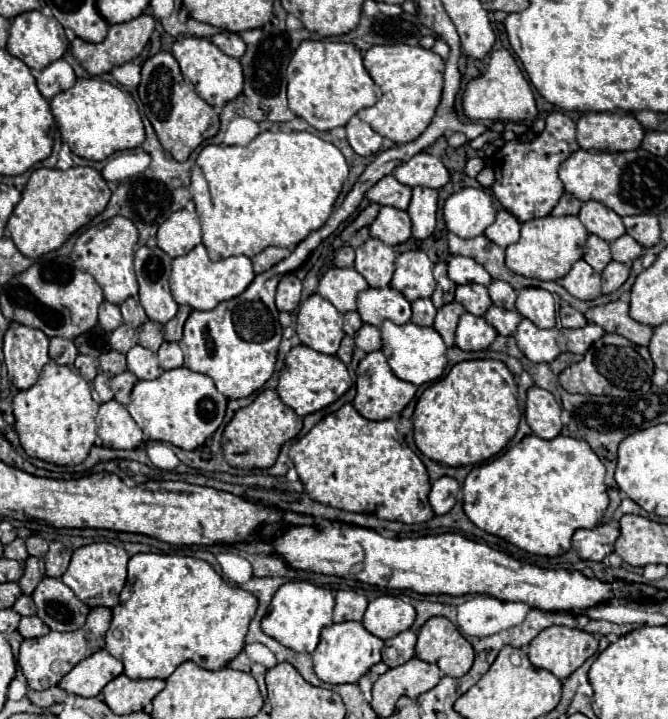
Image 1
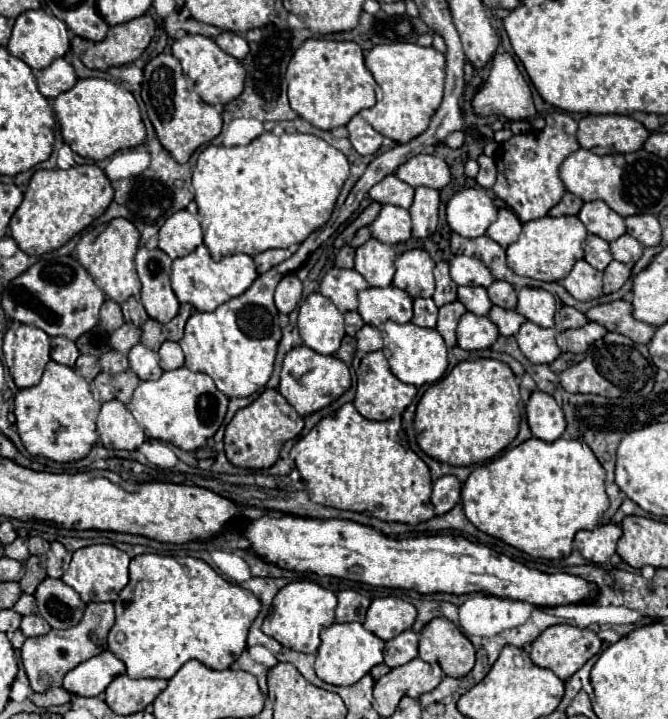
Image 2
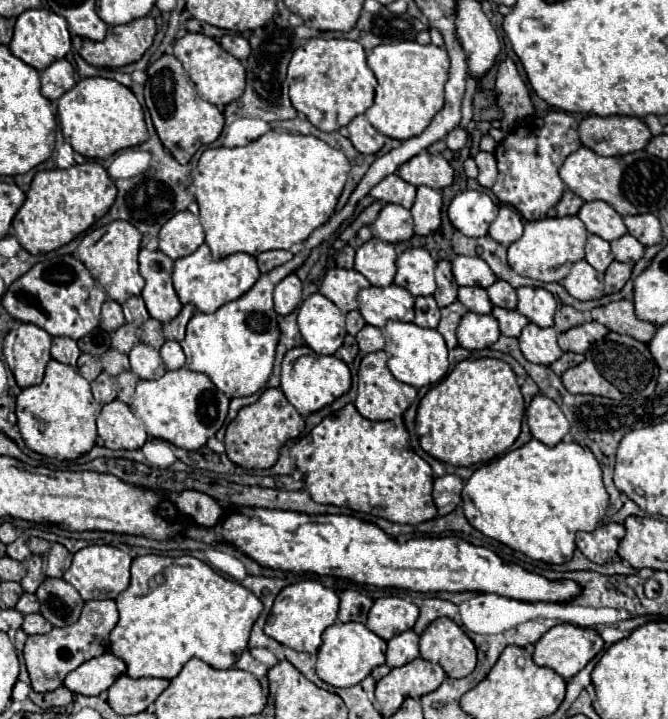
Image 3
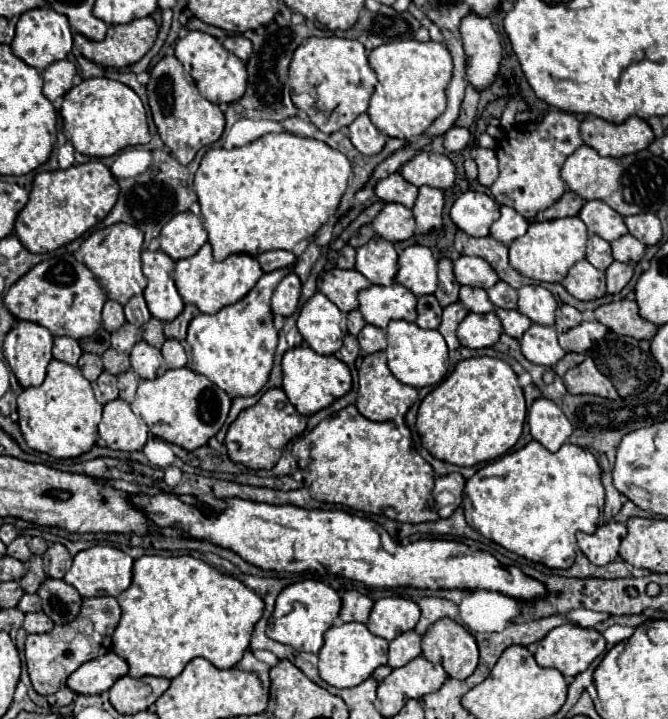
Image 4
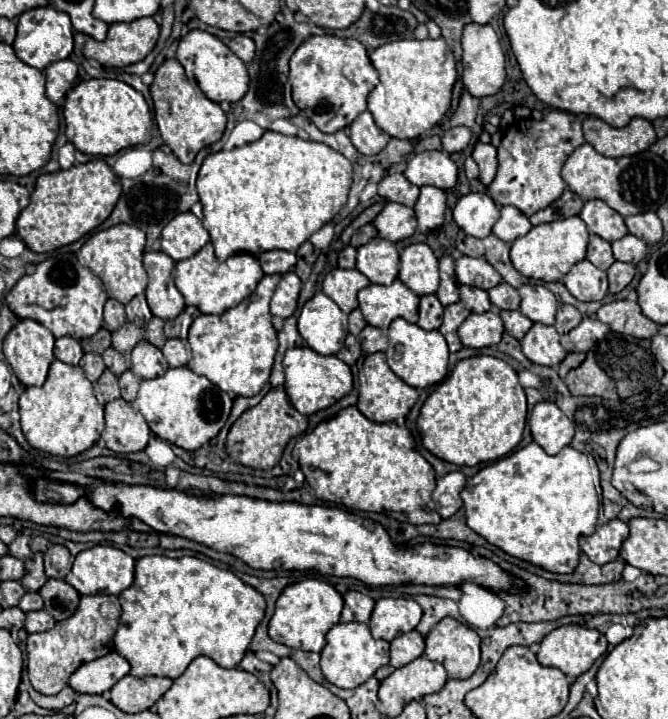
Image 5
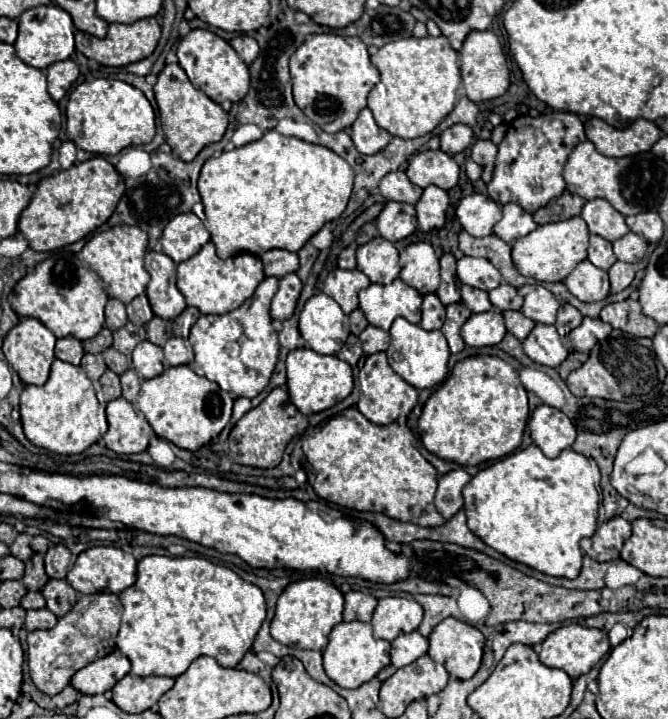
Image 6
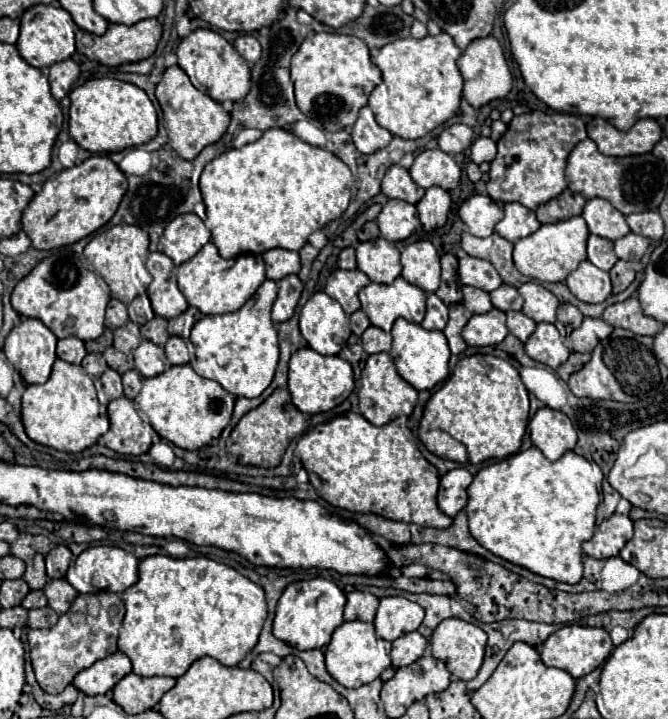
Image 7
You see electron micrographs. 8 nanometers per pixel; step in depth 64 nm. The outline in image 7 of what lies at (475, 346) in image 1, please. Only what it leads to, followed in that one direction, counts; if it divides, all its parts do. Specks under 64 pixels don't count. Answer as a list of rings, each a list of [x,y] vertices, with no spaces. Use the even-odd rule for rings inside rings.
[[[498,308],[472,316],[468,326],[464,326],[464,340],[468,346],[494,346],[500,344],[506,334],[506,314]]]

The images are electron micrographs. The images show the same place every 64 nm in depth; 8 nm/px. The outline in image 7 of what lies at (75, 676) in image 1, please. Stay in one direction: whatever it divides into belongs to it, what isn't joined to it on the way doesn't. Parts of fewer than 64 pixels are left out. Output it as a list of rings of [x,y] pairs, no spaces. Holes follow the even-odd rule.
[[[116,652],[112,656],[94,662],[90,668],[78,672],[72,684],[86,696],[106,694],[130,672],[132,672],[132,662],[122,652]]]

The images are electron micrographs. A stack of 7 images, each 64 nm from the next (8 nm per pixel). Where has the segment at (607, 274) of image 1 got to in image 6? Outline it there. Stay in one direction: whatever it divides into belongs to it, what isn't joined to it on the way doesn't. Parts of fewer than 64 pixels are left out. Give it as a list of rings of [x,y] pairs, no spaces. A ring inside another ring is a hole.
[[[616,262],[610,270],[610,284],[612,284],[612,292],[622,292],[624,288],[630,286],[630,282],[634,280],[636,274],[636,264],[628,264],[628,262]]]

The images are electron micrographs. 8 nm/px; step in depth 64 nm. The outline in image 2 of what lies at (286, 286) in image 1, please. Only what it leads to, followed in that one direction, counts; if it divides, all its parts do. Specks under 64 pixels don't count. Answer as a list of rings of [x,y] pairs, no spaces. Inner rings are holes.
[[[286,274],[276,286],[276,294],[274,294],[278,312],[290,314],[298,306],[300,298],[302,298],[302,282],[298,280],[296,274]]]

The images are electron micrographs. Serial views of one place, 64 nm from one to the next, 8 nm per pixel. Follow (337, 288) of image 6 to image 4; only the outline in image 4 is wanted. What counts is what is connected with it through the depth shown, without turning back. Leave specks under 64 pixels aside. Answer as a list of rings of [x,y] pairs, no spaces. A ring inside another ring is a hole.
[[[334,268],[324,274],[320,292],[328,296],[342,312],[350,312],[358,308],[358,292],[372,286],[366,276],[358,270],[342,270]]]

